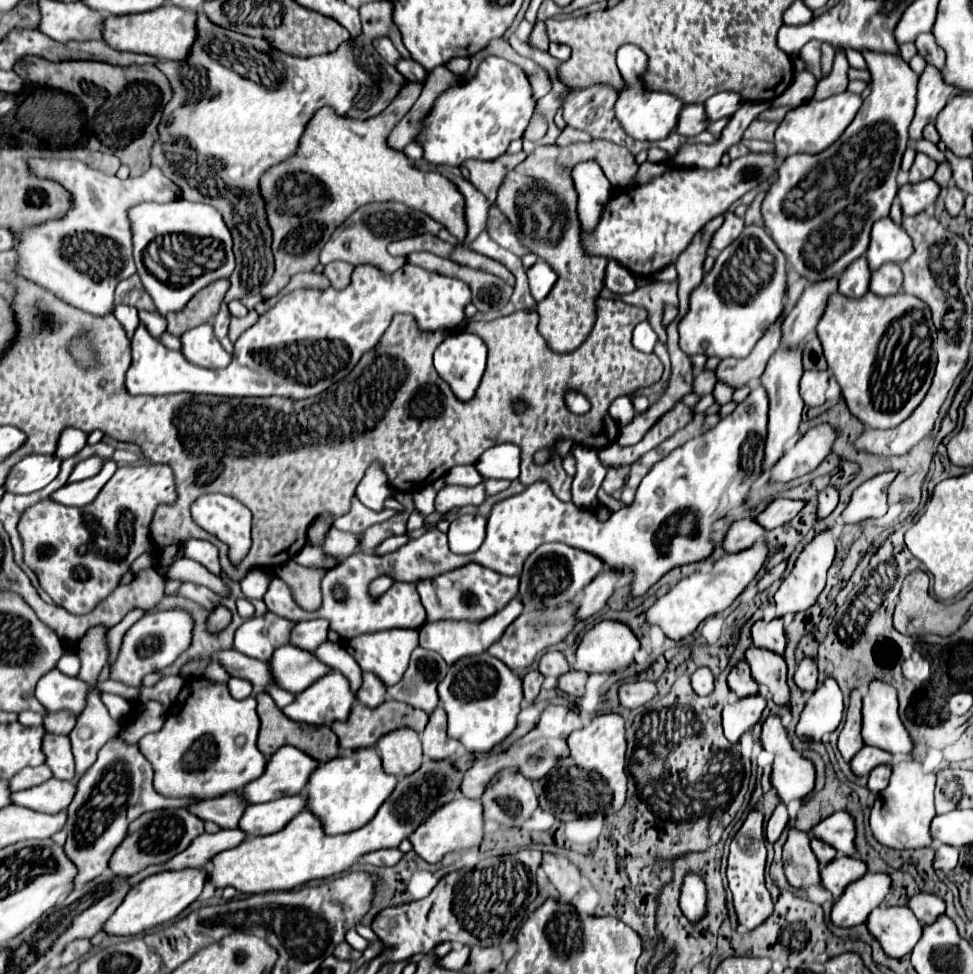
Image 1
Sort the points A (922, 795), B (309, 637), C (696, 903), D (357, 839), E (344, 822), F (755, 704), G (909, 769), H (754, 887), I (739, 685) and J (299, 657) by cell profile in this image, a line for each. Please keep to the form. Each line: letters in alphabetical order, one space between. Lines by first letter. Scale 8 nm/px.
A G
B
C
D
E
F
H
I
J

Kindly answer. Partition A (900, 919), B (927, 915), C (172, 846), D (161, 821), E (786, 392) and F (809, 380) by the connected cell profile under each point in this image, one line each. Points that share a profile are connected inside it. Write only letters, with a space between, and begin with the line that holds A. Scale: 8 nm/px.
A
B
C D
E
F

